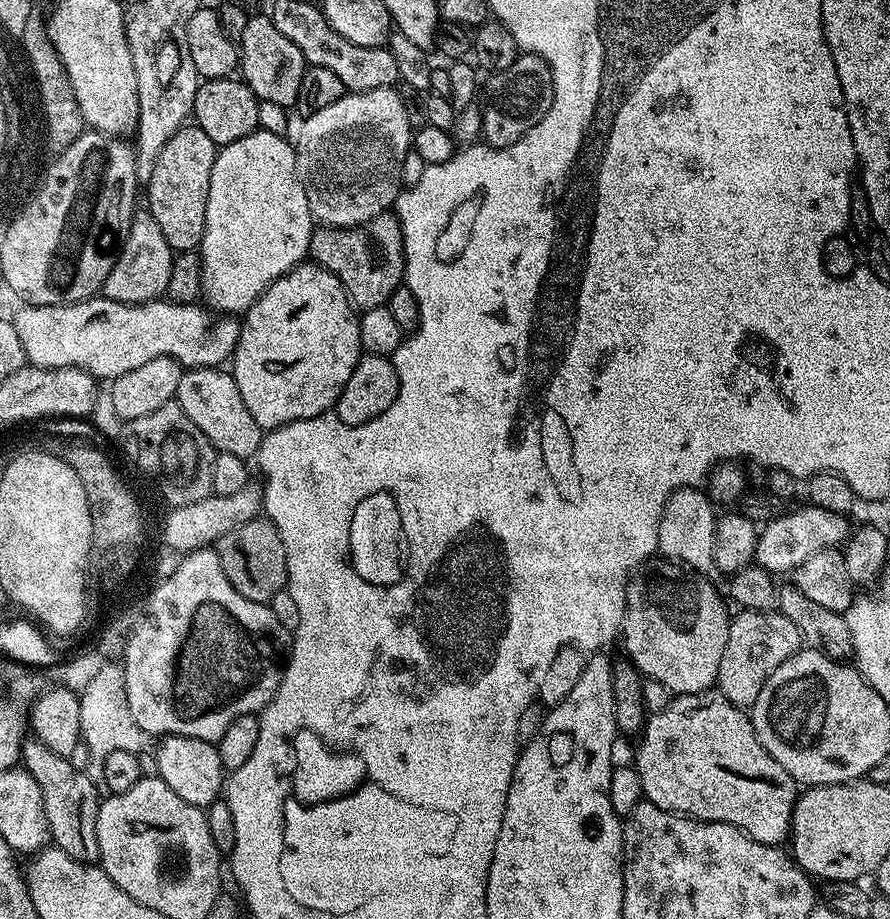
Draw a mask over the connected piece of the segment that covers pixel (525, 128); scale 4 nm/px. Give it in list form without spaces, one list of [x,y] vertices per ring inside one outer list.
[[[520,54],[517,55],[514,63],[506,66],[506,70],[493,72],[487,79],[488,104],[483,105],[482,140],[490,148],[505,148],[518,142],[518,138],[525,136],[543,118],[546,110],[550,110],[552,105],[552,71],[548,69],[548,63],[541,56]]]

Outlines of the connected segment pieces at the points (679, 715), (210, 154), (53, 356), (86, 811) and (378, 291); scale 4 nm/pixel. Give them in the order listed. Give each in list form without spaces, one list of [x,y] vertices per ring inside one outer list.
[[[718,690],[695,692],[685,696],[677,695],[668,703],[666,710],[653,712],[645,719],[644,727],[639,733],[638,739],[640,739],[640,745],[636,748],[634,767],[638,778],[642,778],[642,790],[644,791],[644,800],[647,803],[658,806],[667,812],[678,812],[681,816],[690,816],[693,820],[709,820],[719,824],[729,824],[735,828],[742,829],[747,836],[763,844],[780,846],[789,839],[792,830],[792,811],[796,805],[796,797],[798,795],[798,781],[789,772],[782,770],[782,766],[778,766],[778,762],[774,757],[764,749],[762,742],[758,742],[751,715],[745,709],[731,704]]]
[[[195,126],[179,128],[162,146],[154,174],[146,186],[148,192],[147,211],[158,222],[166,242],[170,242],[173,253],[197,251],[206,230],[206,198],[210,194],[210,170],[214,170],[218,145],[210,142],[206,130]]]
[[[93,298],[73,304],[20,306],[14,315],[18,342],[22,342],[25,361],[38,368],[85,368],[101,381],[111,382],[130,370],[138,370],[150,358],[173,356],[185,369],[218,368],[231,361],[240,337],[241,321],[232,314],[213,314],[199,303],[174,304],[167,298],[145,304],[119,304],[113,300]]]
[[[25,739],[20,747],[20,760],[34,782],[38,782],[38,790],[42,790],[42,802],[46,806],[46,818],[52,831],[51,843],[70,854],[70,858],[81,860],[83,864],[96,864],[100,859],[96,823],[101,789],[89,778],[85,769],[74,767],[67,756],[54,754],[50,746],[38,739]]]
[[[391,211],[353,228],[320,226],[310,238],[308,256],[321,264],[344,287],[357,309],[385,307],[404,279],[404,246],[400,243],[400,222]]]

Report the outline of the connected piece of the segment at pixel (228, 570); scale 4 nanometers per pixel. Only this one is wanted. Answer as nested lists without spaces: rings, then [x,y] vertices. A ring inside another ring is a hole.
[[[257,518],[246,522],[230,530],[230,534],[216,541],[214,547],[222,562],[222,570],[226,578],[230,578],[230,586],[234,586],[234,590],[238,590],[242,598],[250,598],[250,602],[271,605],[274,594],[287,589],[286,546],[271,520]]]

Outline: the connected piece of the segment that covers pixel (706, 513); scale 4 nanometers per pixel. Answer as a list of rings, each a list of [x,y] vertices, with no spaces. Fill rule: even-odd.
[[[679,488],[666,502],[658,526],[658,552],[665,560],[681,565],[697,574],[708,574],[715,565],[717,509],[708,498],[707,491],[695,488]]]

